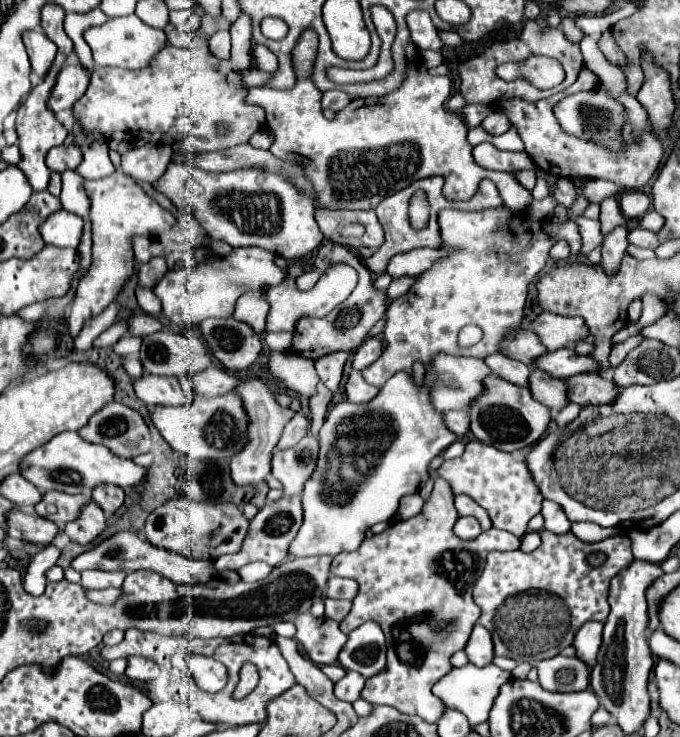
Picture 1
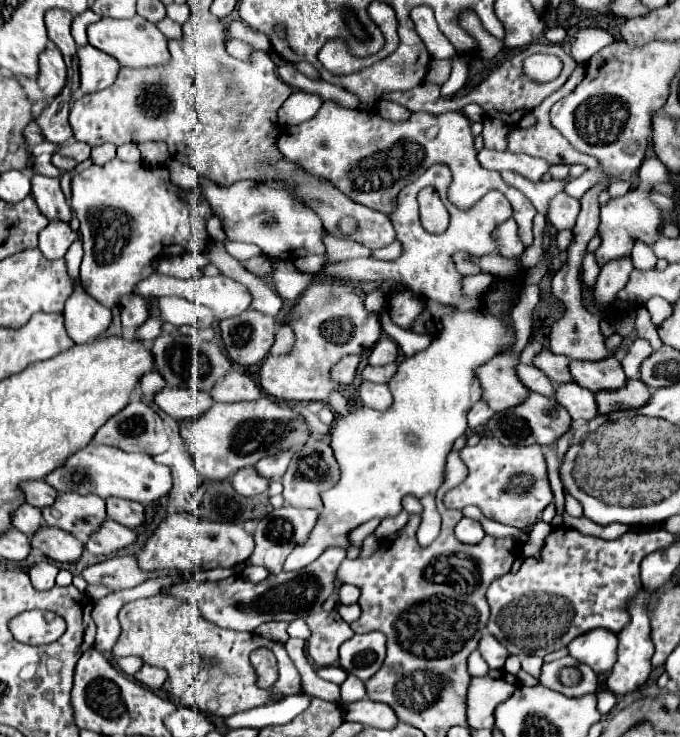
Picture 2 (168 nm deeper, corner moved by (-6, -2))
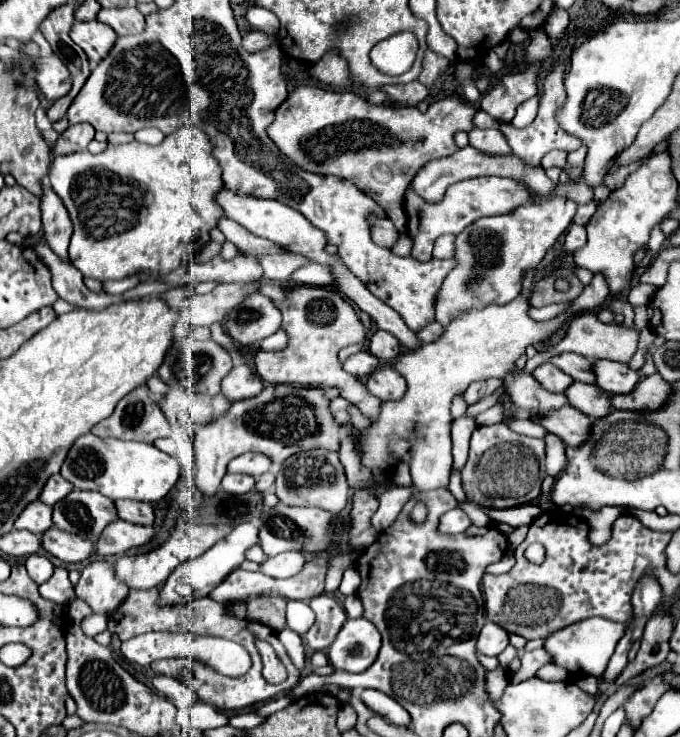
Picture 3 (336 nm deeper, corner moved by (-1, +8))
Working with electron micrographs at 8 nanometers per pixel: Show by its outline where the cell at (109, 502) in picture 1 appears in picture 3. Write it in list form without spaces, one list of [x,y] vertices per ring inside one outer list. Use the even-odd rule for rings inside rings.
[[[115,501],[115,507],[119,511],[119,517],[127,523],[135,523],[135,525],[153,525],[155,515],[153,515],[153,507],[149,503],[141,503],[141,501]]]

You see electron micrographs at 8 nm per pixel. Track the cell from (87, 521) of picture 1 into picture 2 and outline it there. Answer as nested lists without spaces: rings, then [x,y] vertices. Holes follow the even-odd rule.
[[[106,519],[104,527],[100,527],[100,531],[96,531],[96,535],[90,535],[84,547],[92,555],[110,555],[134,541],[136,541],[136,533],[132,529],[120,525],[112,519]]]

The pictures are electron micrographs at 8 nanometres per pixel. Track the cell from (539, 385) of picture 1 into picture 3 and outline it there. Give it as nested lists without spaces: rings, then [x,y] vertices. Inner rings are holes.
[[[573,383],[565,391],[569,405],[575,409],[583,411],[585,415],[593,419],[603,419],[611,413],[611,393],[599,389],[599,385],[589,385],[589,383]]]

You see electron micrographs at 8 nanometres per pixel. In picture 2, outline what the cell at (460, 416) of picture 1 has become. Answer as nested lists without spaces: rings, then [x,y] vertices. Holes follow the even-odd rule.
[[[478,401],[478,403],[468,411],[468,427],[470,427],[470,429],[476,429],[478,425],[484,425],[492,415],[494,415],[492,409],[490,409],[484,401]]]

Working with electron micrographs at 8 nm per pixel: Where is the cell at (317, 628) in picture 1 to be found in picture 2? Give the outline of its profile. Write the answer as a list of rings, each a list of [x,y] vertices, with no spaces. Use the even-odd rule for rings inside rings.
[[[316,609],[307,617],[306,623],[308,623],[310,631],[312,631],[312,635],[308,639],[308,655],[314,659],[314,663],[316,665],[334,665],[334,663],[338,663],[340,645],[354,635],[350,625],[346,621],[342,621],[342,617],[336,611],[326,613],[326,611],[319,609]]]

